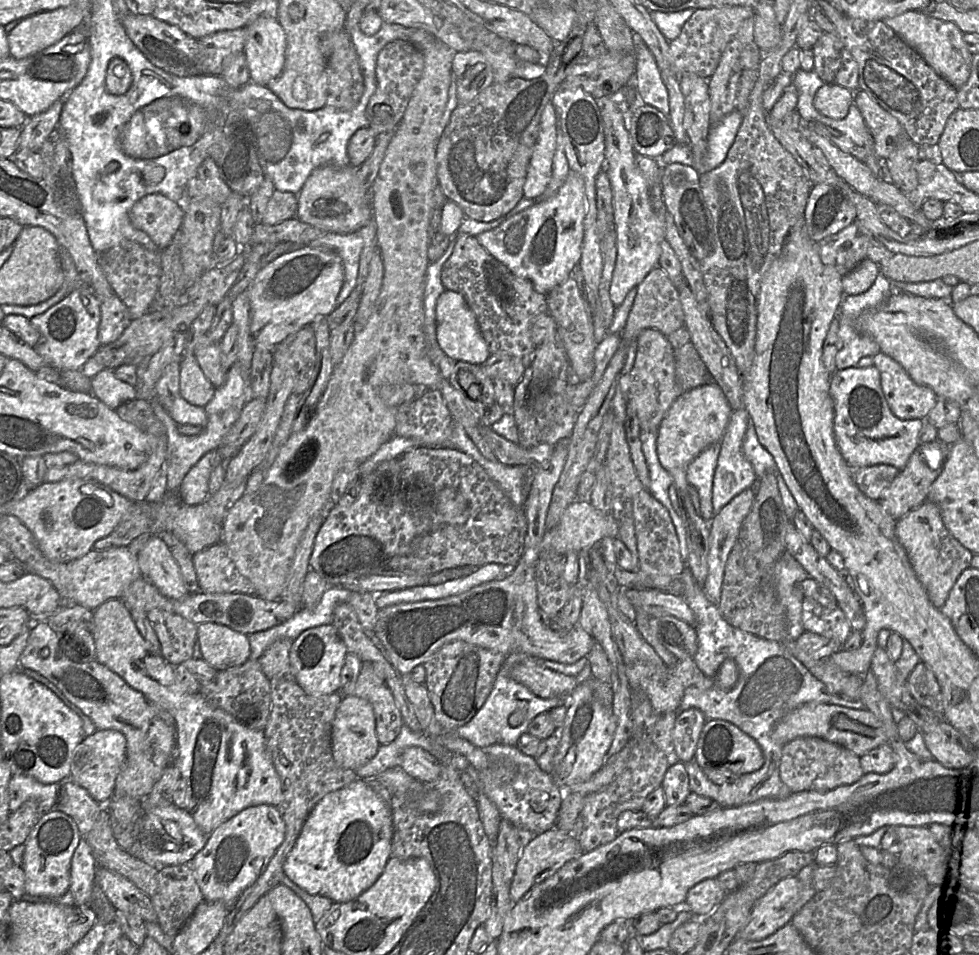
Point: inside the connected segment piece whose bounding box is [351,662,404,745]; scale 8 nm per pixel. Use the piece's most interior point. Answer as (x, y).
(369, 686)

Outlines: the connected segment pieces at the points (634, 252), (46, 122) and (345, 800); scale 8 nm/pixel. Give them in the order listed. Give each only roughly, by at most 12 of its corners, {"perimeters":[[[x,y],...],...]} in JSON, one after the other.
{"perimeters":[[[610,95],[605,137],[617,308],[656,266],[665,225]],[[64,99],[30,116],[19,149],[39,152],[58,127]],[[365,779],[310,811],[283,871],[334,903],[391,858],[392,810]]]}

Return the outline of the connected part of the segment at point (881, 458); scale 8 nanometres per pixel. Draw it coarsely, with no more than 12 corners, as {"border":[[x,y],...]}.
{"border":[[879,370],[831,377],[836,445],[851,468],[902,470],[924,419],[890,410]]}

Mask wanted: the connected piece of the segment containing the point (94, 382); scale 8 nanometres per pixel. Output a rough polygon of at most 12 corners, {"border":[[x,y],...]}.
{"border":[[105,368],[91,378],[92,395],[116,410],[136,387]]}

